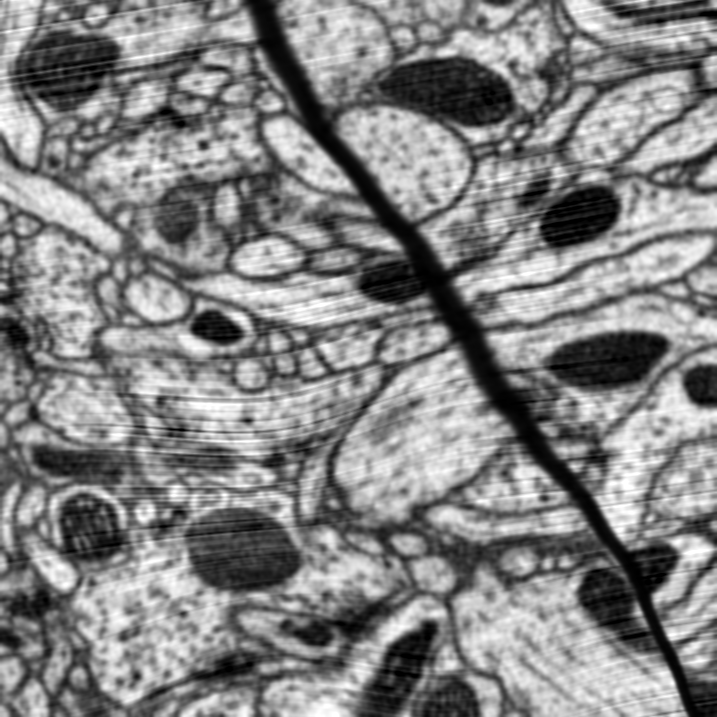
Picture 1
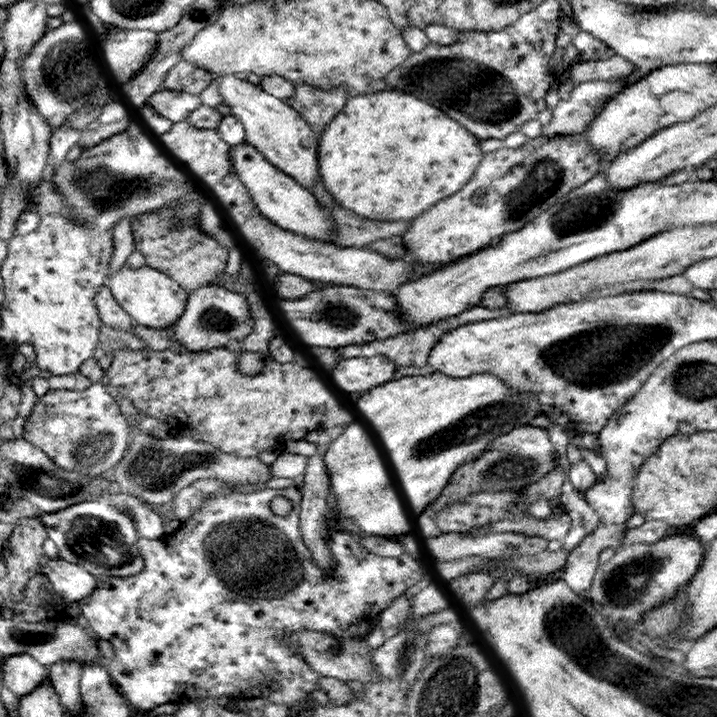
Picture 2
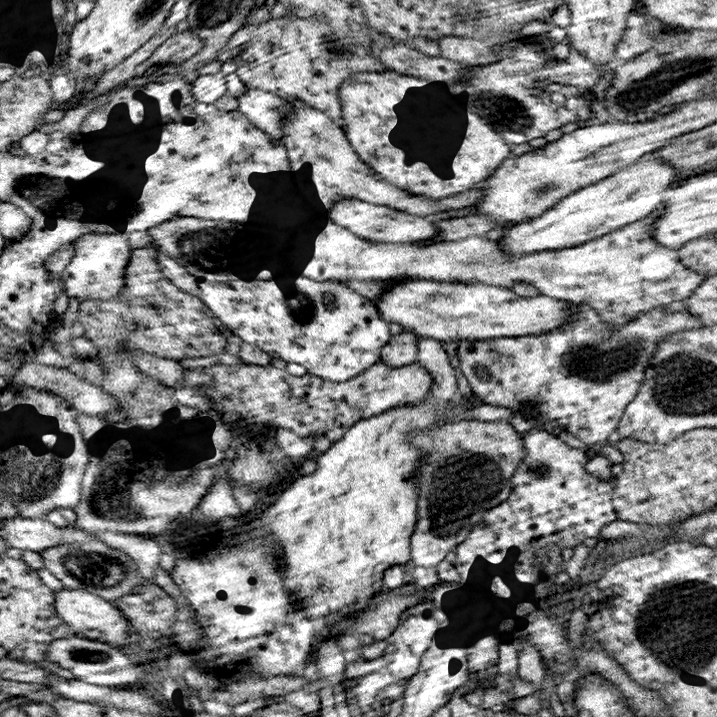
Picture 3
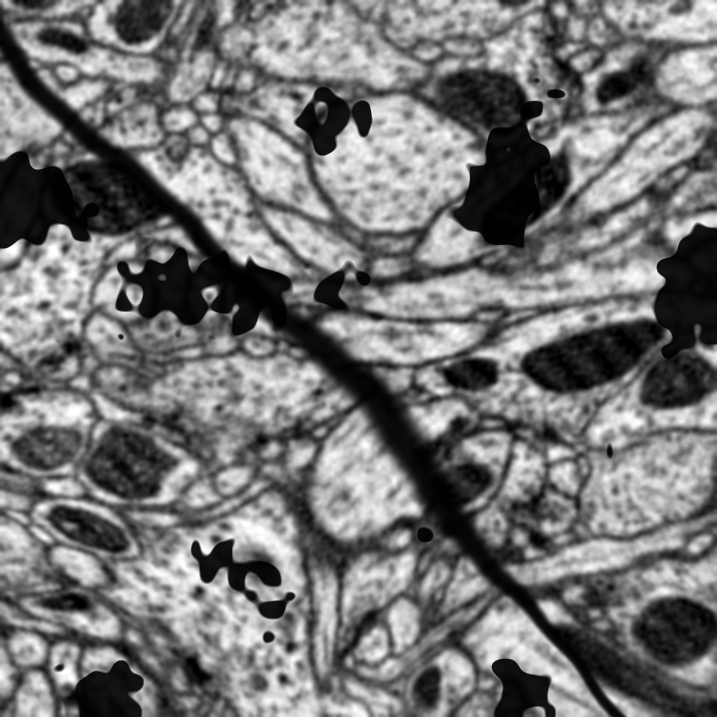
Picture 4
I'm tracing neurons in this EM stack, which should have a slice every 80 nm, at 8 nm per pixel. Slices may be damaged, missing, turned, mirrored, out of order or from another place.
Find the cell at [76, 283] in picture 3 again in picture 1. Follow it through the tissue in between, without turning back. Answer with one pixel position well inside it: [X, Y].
[152, 298]

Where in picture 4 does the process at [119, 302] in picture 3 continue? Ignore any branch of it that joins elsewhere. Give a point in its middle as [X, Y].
[165, 330]

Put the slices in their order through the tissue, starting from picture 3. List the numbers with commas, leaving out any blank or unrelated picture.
3, 4, 2, 1

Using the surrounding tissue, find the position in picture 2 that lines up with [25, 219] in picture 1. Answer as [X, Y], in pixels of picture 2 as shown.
[21, 220]

